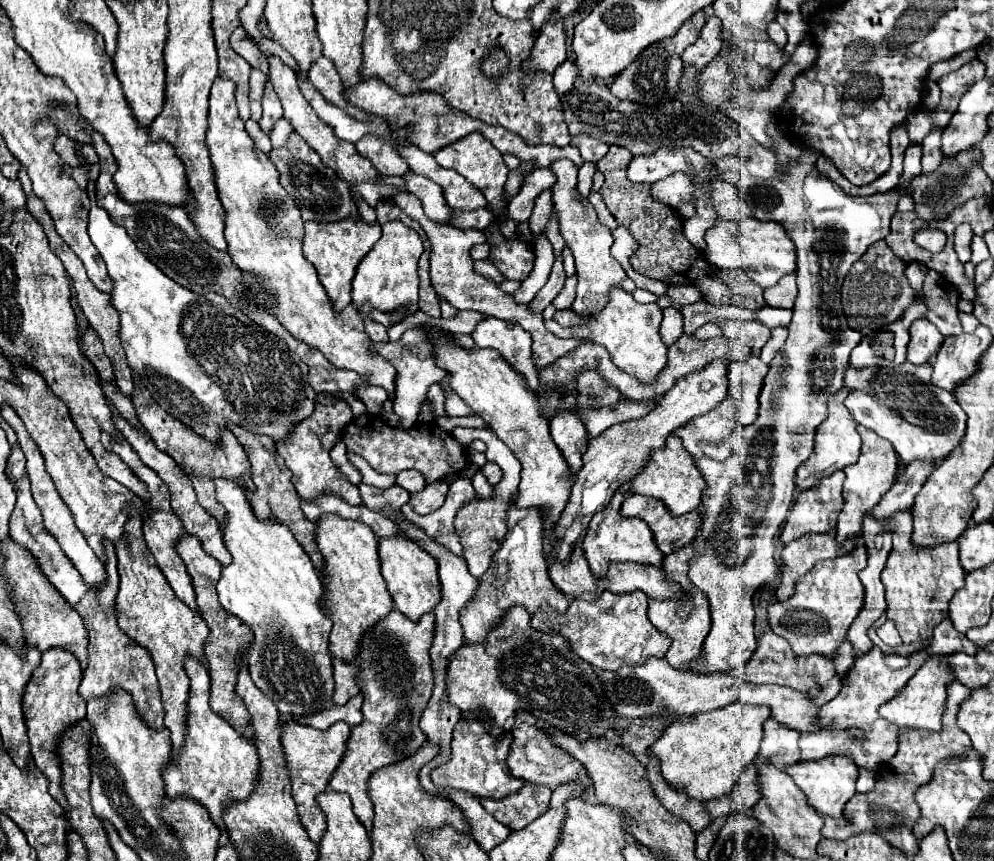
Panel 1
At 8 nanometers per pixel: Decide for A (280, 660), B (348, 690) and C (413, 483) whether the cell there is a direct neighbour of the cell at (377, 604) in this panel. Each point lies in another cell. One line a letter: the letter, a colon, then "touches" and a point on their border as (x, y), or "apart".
A: touches (325, 613)
B: touches (342, 659)
C: apart

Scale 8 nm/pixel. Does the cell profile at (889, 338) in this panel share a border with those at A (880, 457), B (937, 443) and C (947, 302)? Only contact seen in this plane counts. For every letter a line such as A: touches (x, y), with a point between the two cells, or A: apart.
A: apart
B: touches (865, 368)
C: touches (924, 304)

